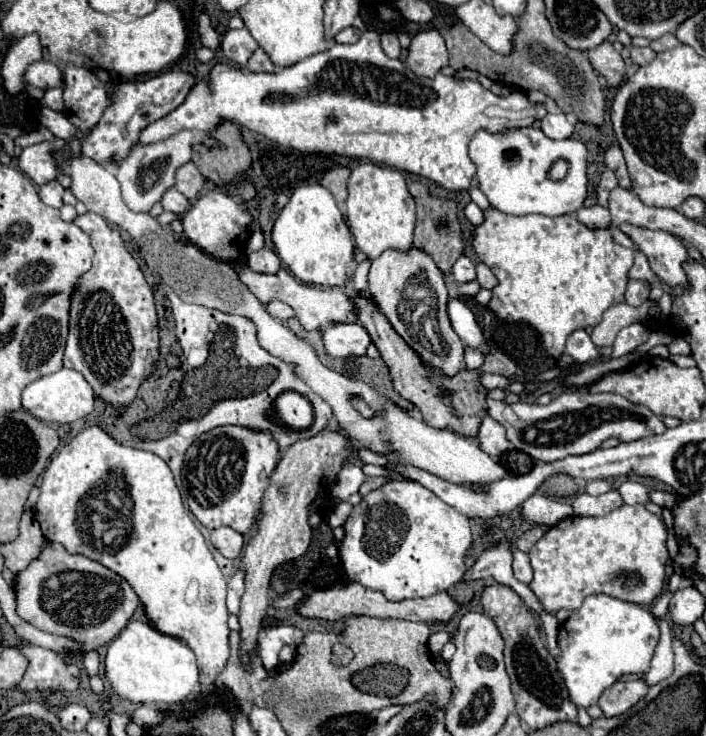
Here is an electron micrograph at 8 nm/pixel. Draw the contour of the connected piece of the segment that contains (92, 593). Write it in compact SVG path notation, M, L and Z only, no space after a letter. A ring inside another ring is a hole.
M47 542L47 550L17 576L15 594L17 612L25 622L57 636L69 636L85 644L87 650L111 642L139 606L139 598L127 580L87 556L67 554L55 542Z

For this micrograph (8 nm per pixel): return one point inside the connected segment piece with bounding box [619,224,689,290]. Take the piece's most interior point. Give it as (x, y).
(666, 254)

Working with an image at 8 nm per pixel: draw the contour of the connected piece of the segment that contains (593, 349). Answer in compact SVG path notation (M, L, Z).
M575 330L569 334L565 352L569 356L573 356L575 362L579 362L579 364L593 362L603 354L603 350L591 342L591 336L585 330Z

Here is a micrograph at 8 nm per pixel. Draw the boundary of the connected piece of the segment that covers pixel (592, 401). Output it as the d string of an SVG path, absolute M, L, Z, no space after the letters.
M585 390L565 392L559 398L555 398L553 402L549 402L547 406L523 404L523 402L505 404L505 402L497 402L497 400L489 398L487 408L489 408L489 416L493 420L497 420L507 430L507 440L517 450L521 450L521 452L529 454L533 460L541 460L541 462L555 462L565 456L589 454L589 452L597 450L601 446L601 442L607 438L617 438L619 442L635 442L641 438L663 434L663 430L667 430L667 426L659 420L659 416L655 416L647 406L633 404L619 394L589 394Z

